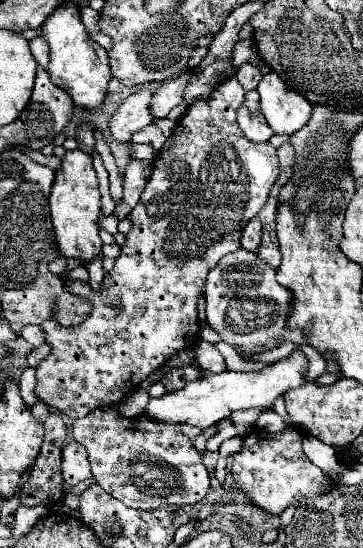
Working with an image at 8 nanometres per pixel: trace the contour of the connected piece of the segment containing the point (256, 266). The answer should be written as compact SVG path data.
M236 250L226 254L216 268L210 270L206 280L206 322L222 336L230 346L240 346L242 354L258 354L272 342L294 342L306 344L306 338L300 330L286 332L288 304L292 294L276 282L276 270L262 262L254 252Z

